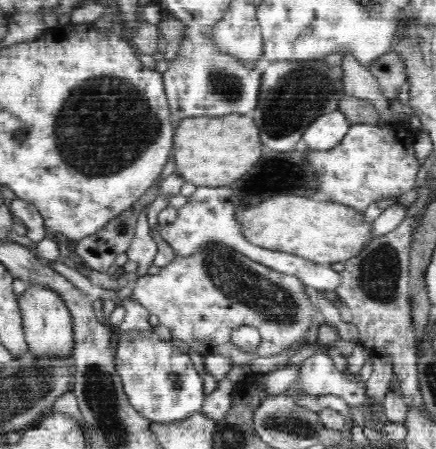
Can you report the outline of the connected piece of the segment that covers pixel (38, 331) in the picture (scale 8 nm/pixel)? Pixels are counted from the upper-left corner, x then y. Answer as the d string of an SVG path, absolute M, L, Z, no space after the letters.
M30 285L18 296L18 310L22 317L22 332L30 354L38 358L68 358L72 356L74 332L69 307L59 294L41 285Z

